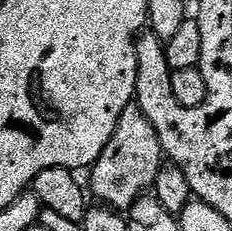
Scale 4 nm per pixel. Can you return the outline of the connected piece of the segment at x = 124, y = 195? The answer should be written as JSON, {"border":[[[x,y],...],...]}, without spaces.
{"border":[[[136,102],[131,103],[127,106],[127,110],[123,110],[119,126],[115,134],[111,134],[111,142],[107,142],[103,154],[99,154],[99,158],[93,163],[91,169],[93,177],[87,180],[92,199],[107,208],[128,210],[133,207],[136,200],[141,199],[152,189],[162,166],[163,153],[159,134],[155,126],[147,122],[143,110],[139,110]]]}

